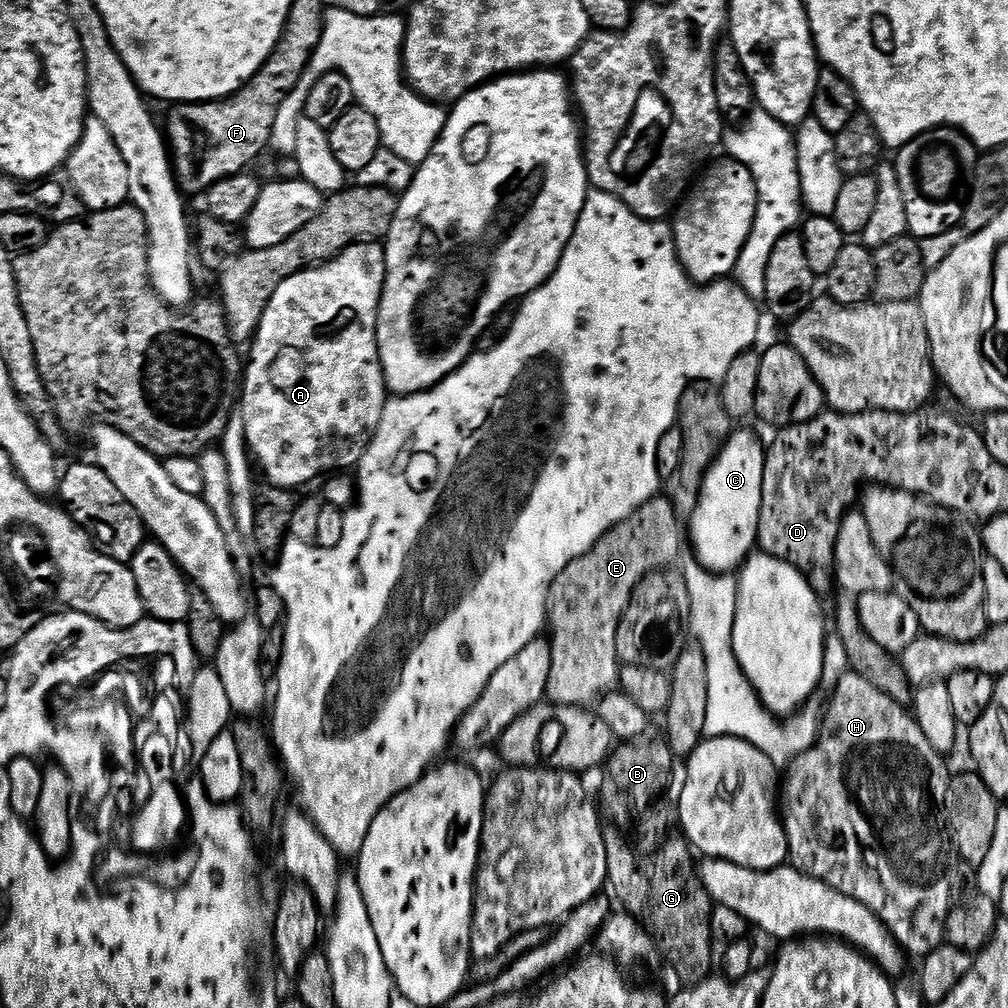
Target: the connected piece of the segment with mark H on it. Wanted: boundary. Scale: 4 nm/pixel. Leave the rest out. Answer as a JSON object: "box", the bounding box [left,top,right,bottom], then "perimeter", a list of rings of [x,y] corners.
{"box":[782,670,953,958],"perimeter":[[[851,670],[845,673],[832,692],[832,705],[829,706],[828,713],[822,716],[820,735],[816,744],[787,765],[785,772],[788,773],[785,776],[783,773],[782,776],[782,823],[788,839],[790,864],[799,872],[804,872],[823,884],[829,884],[831,888],[839,888],[842,894],[862,902],[862,906],[870,909],[885,924],[896,943],[909,957],[923,958],[945,943],[944,922],[948,917],[950,905],[953,903],[952,884],[948,881],[947,874],[944,873],[946,836],[942,831],[941,821],[938,819],[938,813],[942,808],[942,798],[948,789],[950,771],[948,772],[947,766],[944,765],[945,757],[936,752],[934,746],[930,746],[930,742],[926,742],[926,734],[922,734],[922,726],[918,726],[915,715],[905,705],[904,709],[894,697],[887,696],[878,685],[871,684],[868,681],[871,679],[867,675]]]}

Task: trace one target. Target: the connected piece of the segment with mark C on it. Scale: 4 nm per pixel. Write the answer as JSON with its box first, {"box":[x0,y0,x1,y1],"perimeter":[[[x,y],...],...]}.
{"box":[686,430,765,573],"perimeter":[[[736,430],[705,471],[704,481],[695,497],[696,505],[692,508],[692,521],[687,522],[686,532],[692,535],[695,559],[708,572],[735,573],[757,547],[765,455],[765,441],[760,441],[752,432]]]}

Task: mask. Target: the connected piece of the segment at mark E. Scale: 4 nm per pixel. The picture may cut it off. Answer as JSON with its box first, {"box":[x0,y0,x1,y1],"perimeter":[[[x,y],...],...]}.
{"box":[546,496,682,709],"perimeter":[[[656,496],[650,502],[642,505],[630,518],[626,518],[622,522],[615,524],[605,536],[598,538],[598,542],[589,552],[582,554],[578,558],[574,558],[574,562],[570,562],[570,566],[566,566],[566,570],[562,570],[562,574],[558,574],[558,578],[552,584],[552,589],[548,592],[548,614],[546,617],[546,632],[550,637],[548,640],[548,645],[550,646],[550,680],[548,682],[547,699],[551,703],[560,704],[563,708],[587,709],[589,706],[595,705],[617,687],[618,677],[622,668],[616,659],[616,635],[618,634],[618,626],[620,625],[622,614],[626,610],[626,606],[630,602],[634,590],[644,581],[645,576],[650,575],[651,572],[663,572],[671,569],[675,565],[672,563],[676,559],[678,559],[677,561],[681,559],[680,532],[682,536],[682,522],[680,524],[676,518],[676,510],[673,504],[666,499],[666,496]]]}

